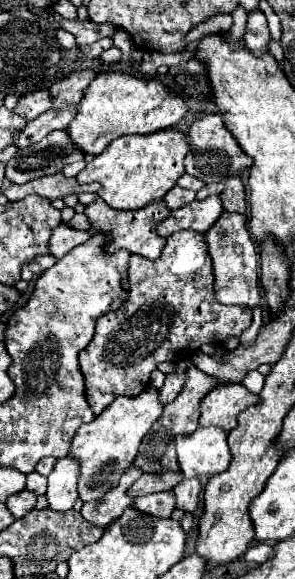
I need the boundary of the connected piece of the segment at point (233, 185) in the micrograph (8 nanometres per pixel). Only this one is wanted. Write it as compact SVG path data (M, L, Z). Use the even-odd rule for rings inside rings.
M229 177L221 183L205 185L197 191L195 199L205 199L209 195L219 195L223 201L223 209L229 213L245 213L245 189L239 177Z

